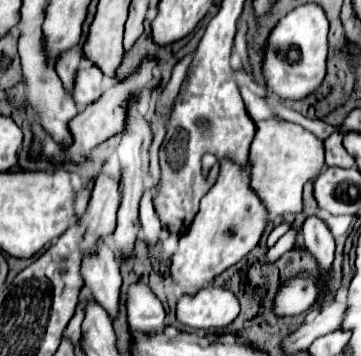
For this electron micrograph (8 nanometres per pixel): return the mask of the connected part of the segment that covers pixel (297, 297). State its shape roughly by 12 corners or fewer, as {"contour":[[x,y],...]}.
{"contour":[[304,272],[276,294],[274,312],[294,316],[320,296],[316,276]]}

